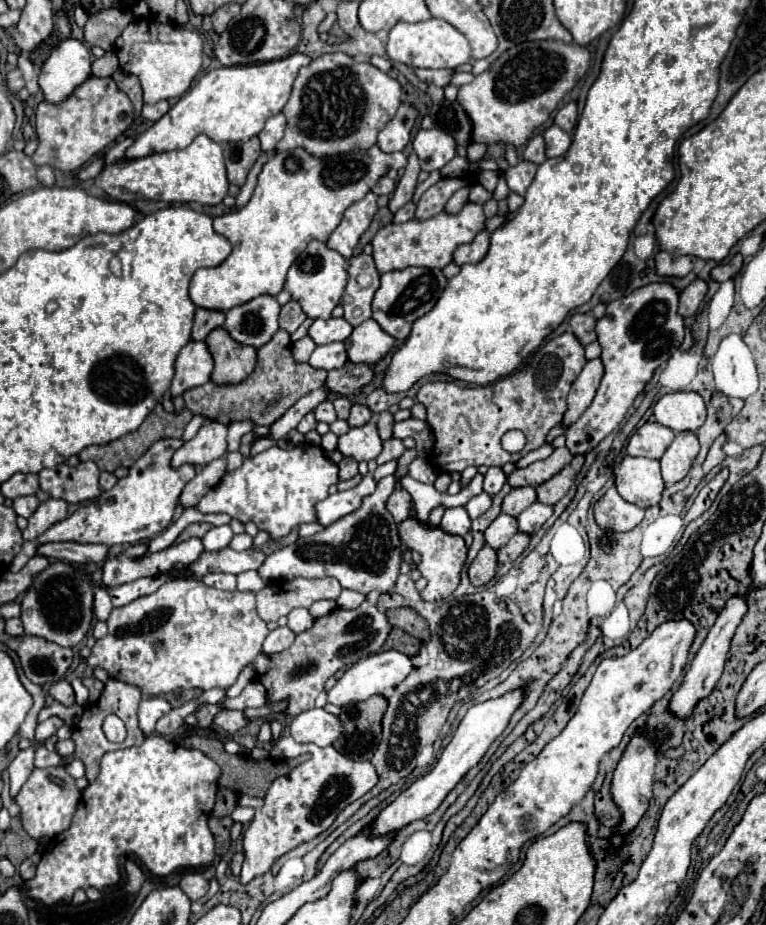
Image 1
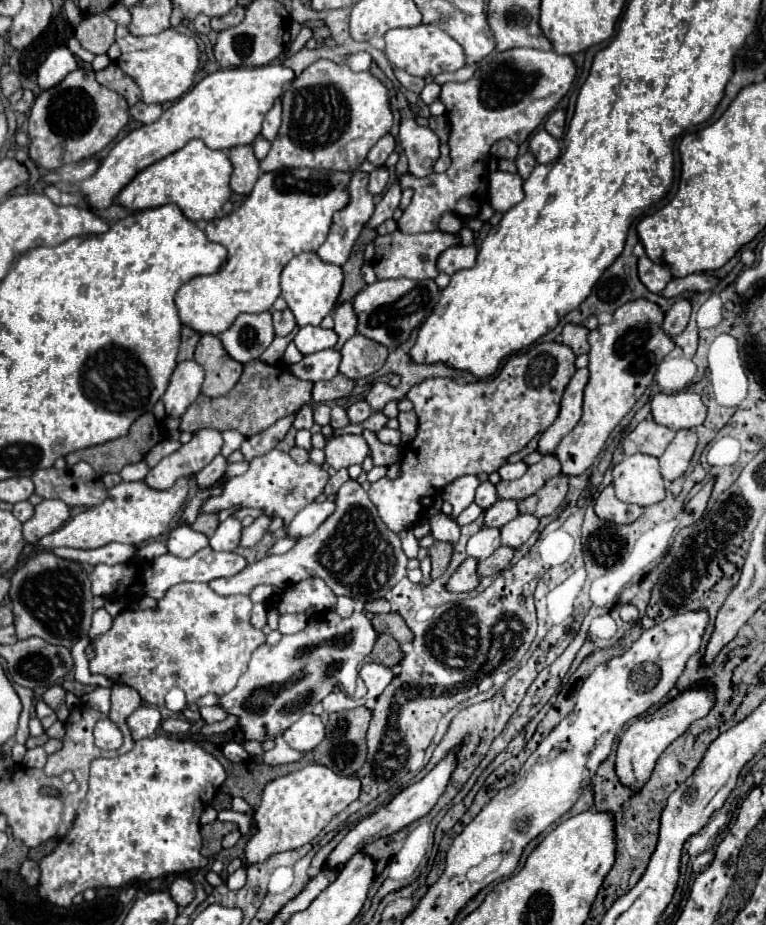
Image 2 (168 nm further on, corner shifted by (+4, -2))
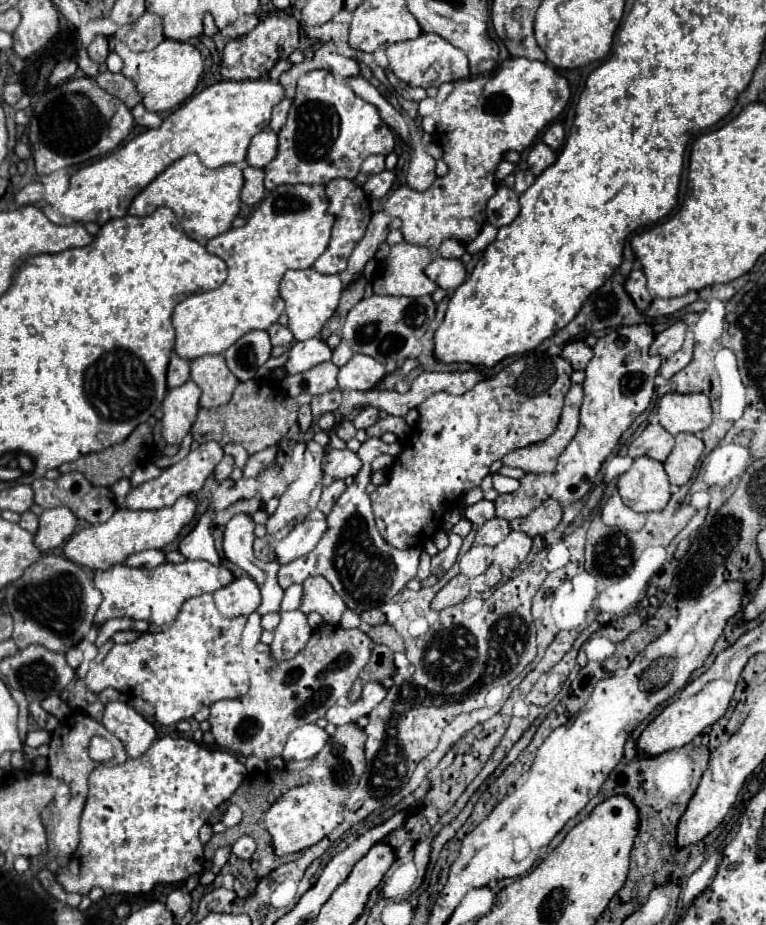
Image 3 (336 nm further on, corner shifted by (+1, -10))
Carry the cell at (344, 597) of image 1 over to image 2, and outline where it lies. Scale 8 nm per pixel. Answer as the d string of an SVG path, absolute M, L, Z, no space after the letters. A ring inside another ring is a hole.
M340 596L340 598L338 598L336 612L338 612L342 618L350 616L350 614L354 612L354 600L352 600L352 598L346 598L346 596Z

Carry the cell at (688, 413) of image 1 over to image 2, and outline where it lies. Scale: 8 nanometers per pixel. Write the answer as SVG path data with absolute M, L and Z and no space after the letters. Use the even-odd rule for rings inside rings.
M680 390L676 394L658 392L652 398L652 416L670 430L696 428L706 420L706 406L696 392Z

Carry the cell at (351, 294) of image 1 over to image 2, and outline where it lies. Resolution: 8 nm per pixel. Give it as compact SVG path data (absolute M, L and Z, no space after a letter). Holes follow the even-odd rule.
M350 302L334 308L332 318L334 318L334 332L338 334L338 342L336 342L334 350L340 350L344 346L344 342L356 334L354 326L358 324L358 320L354 318L354 310L352 310Z

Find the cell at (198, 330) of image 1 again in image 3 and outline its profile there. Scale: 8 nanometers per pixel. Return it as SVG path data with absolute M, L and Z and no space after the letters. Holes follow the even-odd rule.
M175 350L171 352L171 362L169 362L169 374L167 374L167 382L169 386L179 386L183 382L187 382L191 378L191 360L189 358L181 358Z

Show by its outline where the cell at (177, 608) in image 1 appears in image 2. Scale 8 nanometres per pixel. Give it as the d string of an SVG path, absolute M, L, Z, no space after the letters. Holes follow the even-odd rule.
M176 584L166 592L164 600L158 602L156 610L126 610L114 618L112 628L100 636L94 646L96 656L90 660L90 672L134 688L142 700L152 706L164 706L164 696L174 686L186 692L188 702L196 702L208 692L216 696L228 694L246 672L250 654L266 642L262 630L250 626L250 608L252 600L244 594L218 596L208 584Z

